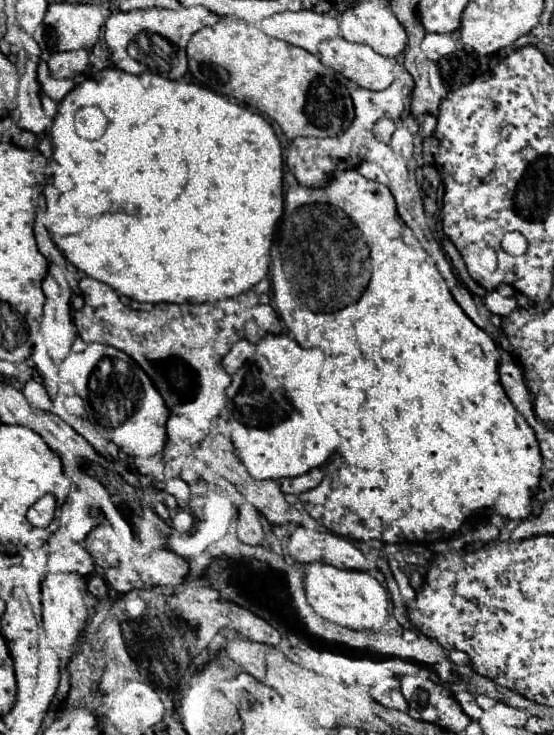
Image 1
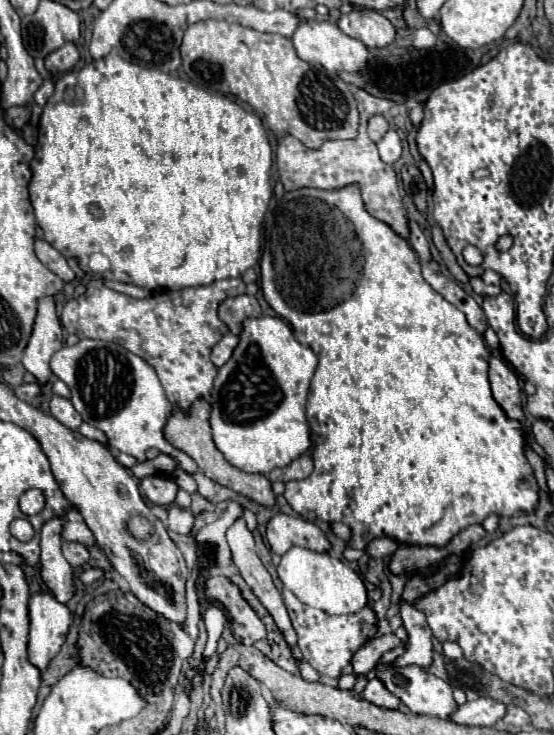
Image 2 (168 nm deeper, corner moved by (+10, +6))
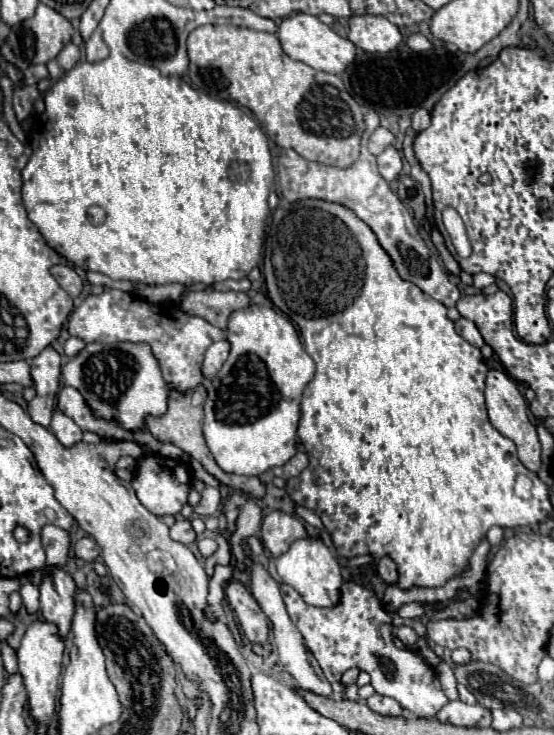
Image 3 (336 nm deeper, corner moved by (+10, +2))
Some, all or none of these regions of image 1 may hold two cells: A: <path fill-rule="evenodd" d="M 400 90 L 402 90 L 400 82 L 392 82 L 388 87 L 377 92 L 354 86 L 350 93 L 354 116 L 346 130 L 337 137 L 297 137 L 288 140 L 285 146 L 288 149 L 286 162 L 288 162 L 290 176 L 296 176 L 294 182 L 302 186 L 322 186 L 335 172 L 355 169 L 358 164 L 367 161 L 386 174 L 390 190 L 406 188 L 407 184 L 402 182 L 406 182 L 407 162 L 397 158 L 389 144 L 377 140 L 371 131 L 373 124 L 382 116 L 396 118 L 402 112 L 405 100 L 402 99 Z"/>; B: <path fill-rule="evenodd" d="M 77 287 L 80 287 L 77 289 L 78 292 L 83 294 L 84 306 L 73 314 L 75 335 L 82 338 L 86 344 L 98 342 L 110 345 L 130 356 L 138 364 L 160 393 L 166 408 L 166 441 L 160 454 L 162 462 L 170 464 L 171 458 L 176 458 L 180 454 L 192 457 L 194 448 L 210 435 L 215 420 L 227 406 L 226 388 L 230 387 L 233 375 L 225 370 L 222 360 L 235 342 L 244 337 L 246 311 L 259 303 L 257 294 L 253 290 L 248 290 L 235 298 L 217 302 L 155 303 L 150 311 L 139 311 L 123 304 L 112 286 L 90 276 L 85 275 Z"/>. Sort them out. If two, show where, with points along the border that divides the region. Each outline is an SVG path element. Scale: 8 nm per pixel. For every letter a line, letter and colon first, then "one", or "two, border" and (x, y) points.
A: one
B: one

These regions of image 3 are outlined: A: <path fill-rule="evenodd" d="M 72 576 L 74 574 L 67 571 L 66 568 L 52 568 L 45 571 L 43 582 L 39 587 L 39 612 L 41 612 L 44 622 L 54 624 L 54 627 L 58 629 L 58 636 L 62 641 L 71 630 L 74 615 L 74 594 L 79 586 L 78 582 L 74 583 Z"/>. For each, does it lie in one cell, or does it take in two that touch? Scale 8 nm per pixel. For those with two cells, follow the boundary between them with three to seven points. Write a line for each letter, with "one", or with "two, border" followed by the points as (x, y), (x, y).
A: one

